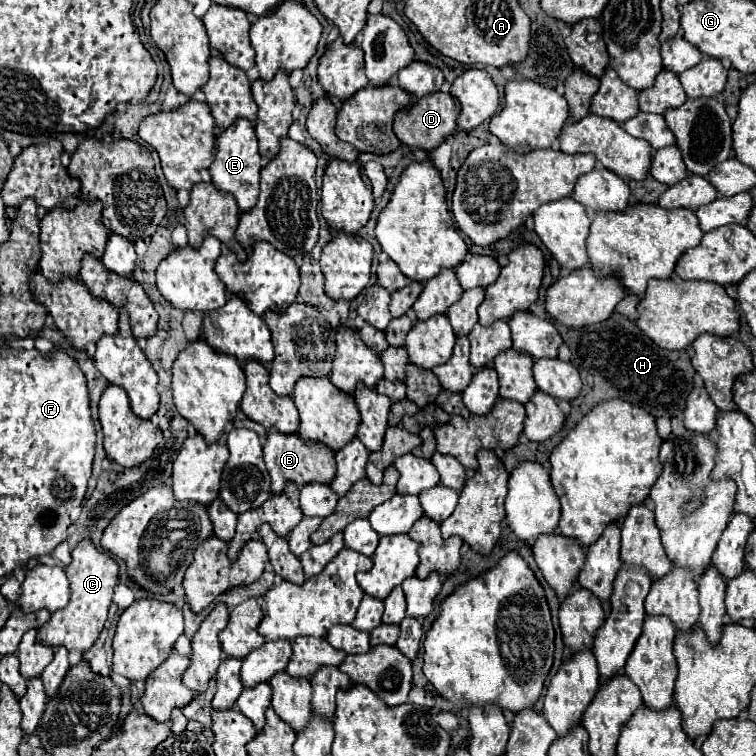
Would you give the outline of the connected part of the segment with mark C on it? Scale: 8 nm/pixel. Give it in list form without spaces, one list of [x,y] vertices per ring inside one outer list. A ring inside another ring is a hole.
[[[86,537],[74,547],[72,563],[66,567],[66,575],[68,575],[70,589],[72,589],[70,603],[64,609],[54,611],[50,615],[48,623],[44,623],[44,627],[38,629],[38,639],[40,643],[50,645],[50,647],[64,645],[68,651],[76,649],[84,653],[94,645],[100,631],[104,629],[108,607],[114,595],[114,587],[118,583],[118,565],[106,553],[100,553],[96,545],[92,543],[92,539]]]

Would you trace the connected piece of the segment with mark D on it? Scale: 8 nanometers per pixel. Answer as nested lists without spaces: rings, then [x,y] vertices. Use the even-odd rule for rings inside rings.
[[[436,91],[432,95],[424,95],[424,99],[414,99],[412,107],[398,111],[394,119],[394,133],[400,139],[400,143],[410,145],[412,149],[424,149],[430,151],[440,145],[440,141],[454,133],[456,129],[456,117],[458,117],[458,101],[450,93]]]

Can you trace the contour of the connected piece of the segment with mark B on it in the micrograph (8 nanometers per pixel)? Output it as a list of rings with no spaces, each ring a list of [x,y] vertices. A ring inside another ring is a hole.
[[[274,429],[268,431],[266,443],[264,443],[264,463],[270,471],[272,479],[272,493],[282,493],[286,481],[294,481],[296,485],[304,485],[310,481],[330,483],[336,473],[334,453],[324,447],[324,443],[318,441],[300,441],[298,433],[276,433]]]

